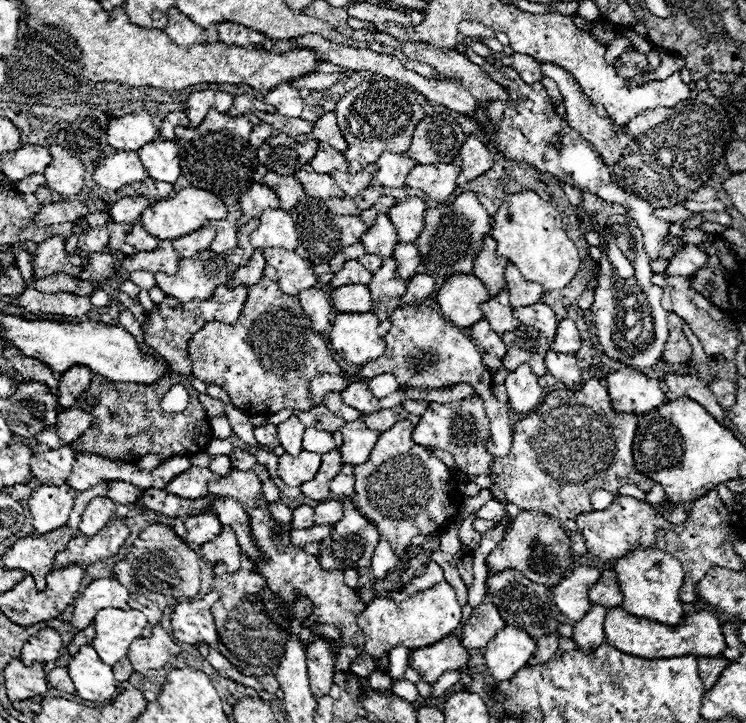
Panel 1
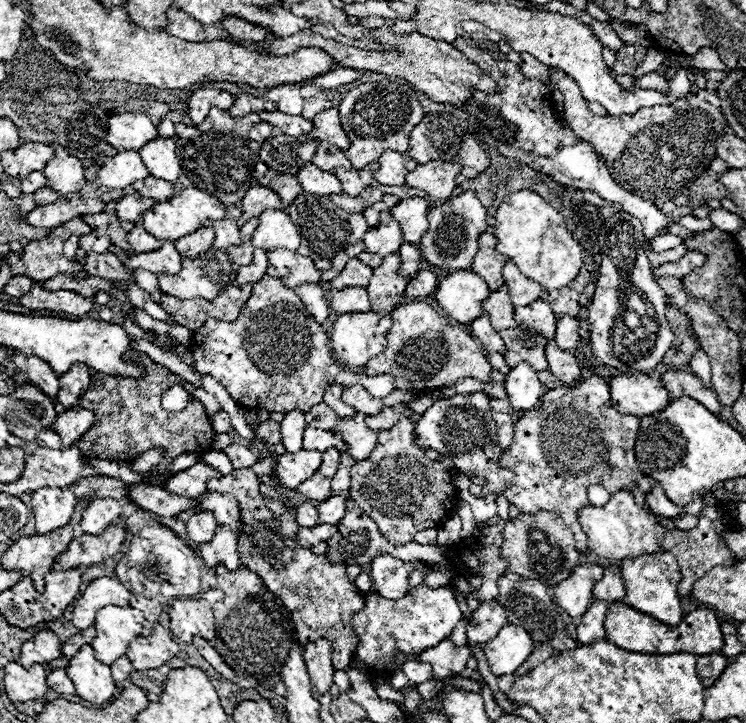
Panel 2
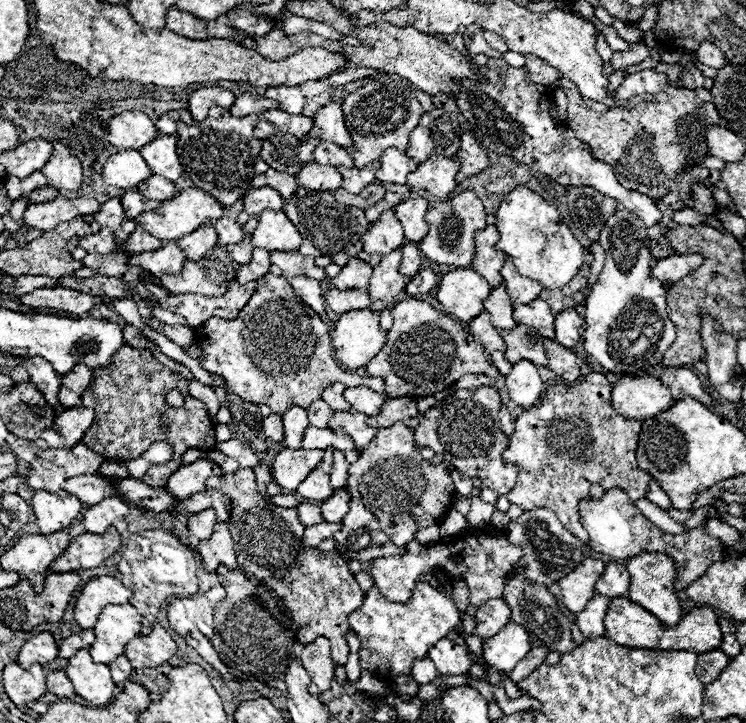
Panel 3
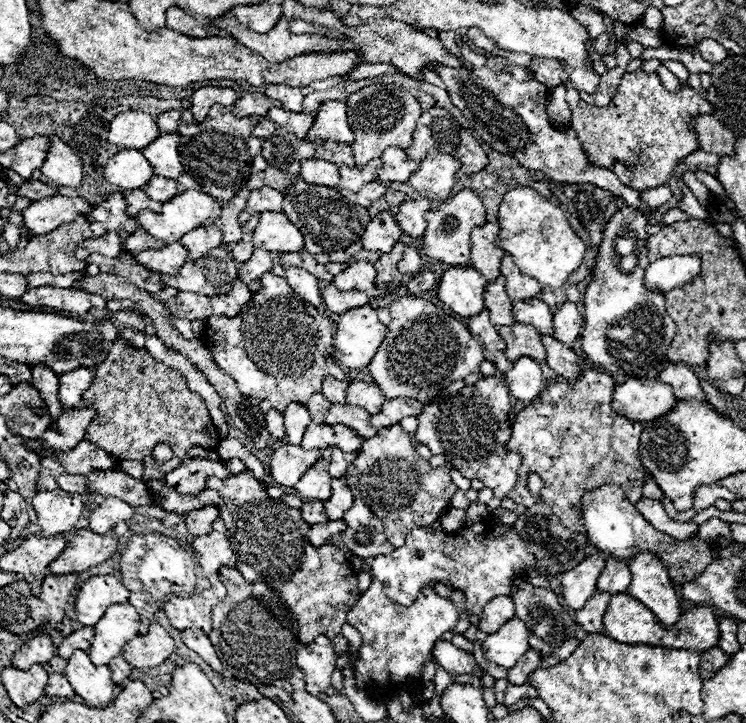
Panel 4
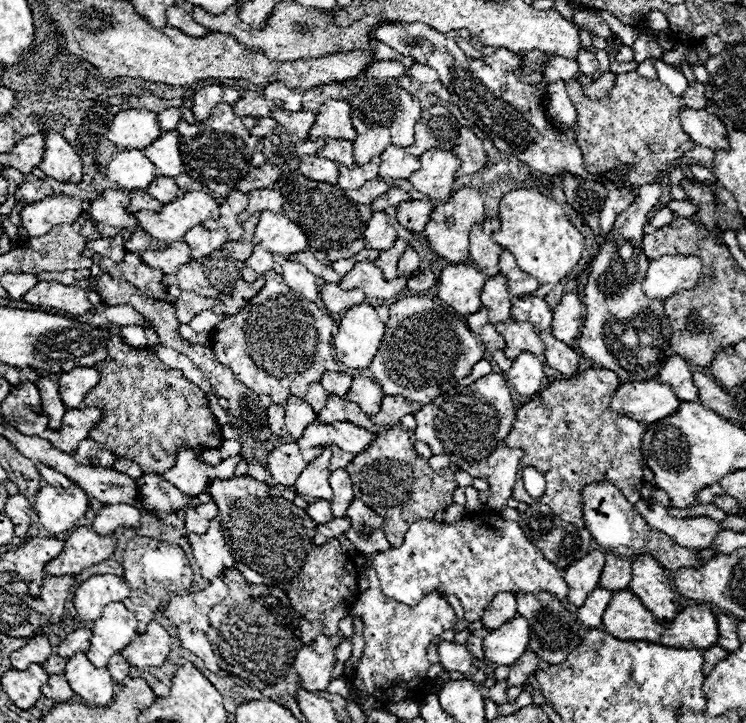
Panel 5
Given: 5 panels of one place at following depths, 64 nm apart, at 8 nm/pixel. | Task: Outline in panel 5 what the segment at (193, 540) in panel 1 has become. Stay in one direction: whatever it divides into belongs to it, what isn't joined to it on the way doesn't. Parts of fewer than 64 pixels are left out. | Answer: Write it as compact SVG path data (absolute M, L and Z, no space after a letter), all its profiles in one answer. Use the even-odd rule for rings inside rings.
M210 500L206 504L200 504L196 508L188 508L186 510L186 528L188 532L194 534L204 534L208 530L208 522L212 518L216 518L218 514L218 506Z

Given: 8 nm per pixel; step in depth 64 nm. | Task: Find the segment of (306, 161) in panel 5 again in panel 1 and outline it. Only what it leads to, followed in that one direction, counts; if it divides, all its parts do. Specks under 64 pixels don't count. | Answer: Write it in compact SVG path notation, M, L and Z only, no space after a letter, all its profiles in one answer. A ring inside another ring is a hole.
M304 166L298 174L296 174L296 180L302 184L304 192L308 196L314 196L314 198L322 198L322 200L328 200L328 198L344 198L346 194L338 188L338 184L334 182L334 178L330 174L318 174L312 170L312 166Z

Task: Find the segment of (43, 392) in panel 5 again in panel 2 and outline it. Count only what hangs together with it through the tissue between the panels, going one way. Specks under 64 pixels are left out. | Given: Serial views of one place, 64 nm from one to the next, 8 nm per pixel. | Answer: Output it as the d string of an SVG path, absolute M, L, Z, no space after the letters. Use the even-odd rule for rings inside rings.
M12 354L12 360L16 362L18 370L28 372L32 384L36 384L48 398L52 398L56 402L60 382L58 382L58 374L48 366L48 362L44 362L42 358L28 358L28 356L20 356L20 354Z

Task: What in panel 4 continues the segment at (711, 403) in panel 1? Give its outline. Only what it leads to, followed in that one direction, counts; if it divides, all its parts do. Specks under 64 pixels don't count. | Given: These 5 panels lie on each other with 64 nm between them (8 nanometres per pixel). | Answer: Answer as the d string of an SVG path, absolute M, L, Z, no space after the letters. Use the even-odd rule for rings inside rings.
M684 362L668 364L660 372L658 378L672 386L672 392L678 400L704 400L704 392L698 384L698 378L696 378L694 370Z

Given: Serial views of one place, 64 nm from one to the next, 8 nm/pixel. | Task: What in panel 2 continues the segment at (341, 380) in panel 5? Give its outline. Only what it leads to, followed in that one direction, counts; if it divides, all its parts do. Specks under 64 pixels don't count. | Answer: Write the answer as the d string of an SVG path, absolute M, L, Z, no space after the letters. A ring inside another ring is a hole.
M334 384L334 386L328 386L328 390L324 392L324 402L338 414L338 416L352 416L356 410L352 410L352 406L348 406L344 400L342 400L342 390L344 386L342 384Z

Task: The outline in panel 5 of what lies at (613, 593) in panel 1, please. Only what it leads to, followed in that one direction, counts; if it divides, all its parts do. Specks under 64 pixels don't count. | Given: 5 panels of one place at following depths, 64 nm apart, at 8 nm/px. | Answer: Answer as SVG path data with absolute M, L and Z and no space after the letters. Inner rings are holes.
M606 554L606 564L602 570L600 578L600 588L608 590L626 590L632 580L632 570L630 570L630 560L620 558L616 554Z

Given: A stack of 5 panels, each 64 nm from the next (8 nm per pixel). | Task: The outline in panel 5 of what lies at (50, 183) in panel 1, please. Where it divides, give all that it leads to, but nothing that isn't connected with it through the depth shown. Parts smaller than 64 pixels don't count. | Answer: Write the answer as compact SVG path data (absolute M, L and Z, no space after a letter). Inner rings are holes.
M52 130L44 134L46 140L46 154L40 170L60 182L80 182L82 180L82 160L68 144L68 140Z

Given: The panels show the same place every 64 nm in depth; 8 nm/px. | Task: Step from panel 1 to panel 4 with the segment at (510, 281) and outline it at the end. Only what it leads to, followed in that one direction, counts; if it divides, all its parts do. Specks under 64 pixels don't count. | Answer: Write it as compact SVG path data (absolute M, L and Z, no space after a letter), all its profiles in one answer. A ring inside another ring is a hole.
M504 254L502 256L500 272L506 278L506 290L508 290L508 296L512 300L534 298L542 290L542 286L540 286L540 282L536 278L530 278L530 276L526 276L526 274L522 274L518 270L518 266L512 262L512 256L510 254Z

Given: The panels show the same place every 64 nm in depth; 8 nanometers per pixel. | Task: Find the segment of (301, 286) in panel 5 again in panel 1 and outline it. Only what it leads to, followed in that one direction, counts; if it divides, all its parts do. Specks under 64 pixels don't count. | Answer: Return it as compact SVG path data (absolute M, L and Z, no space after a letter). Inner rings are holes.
M310 288L310 290L302 290L298 294L298 300L304 308L304 312L310 316L312 326L316 332L324 332L330 324L330 316L332 316L332 306L326 298L326 292L320 288Z

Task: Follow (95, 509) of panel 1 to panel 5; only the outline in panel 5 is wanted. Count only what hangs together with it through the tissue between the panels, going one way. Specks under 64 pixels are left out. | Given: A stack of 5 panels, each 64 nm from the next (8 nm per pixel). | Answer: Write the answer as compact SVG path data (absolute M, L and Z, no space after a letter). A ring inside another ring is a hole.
M112 504L112 506L104 506L98 516L92 522L92 530L108 536L112 534L116 528L134 528L138 526L142 514L138 508L130 506L130 504Z

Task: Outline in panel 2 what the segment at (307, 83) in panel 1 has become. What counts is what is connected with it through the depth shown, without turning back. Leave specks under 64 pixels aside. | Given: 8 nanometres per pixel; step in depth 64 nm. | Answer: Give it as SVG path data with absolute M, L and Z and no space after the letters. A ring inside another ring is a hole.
M336 68L332 72L326 72L322 76L318 76L316 80L310 80L310 84L322 86L322 88L338 88L342 84L350 84L358 78L362 78L364 72L362 70L348 70L348 68Z

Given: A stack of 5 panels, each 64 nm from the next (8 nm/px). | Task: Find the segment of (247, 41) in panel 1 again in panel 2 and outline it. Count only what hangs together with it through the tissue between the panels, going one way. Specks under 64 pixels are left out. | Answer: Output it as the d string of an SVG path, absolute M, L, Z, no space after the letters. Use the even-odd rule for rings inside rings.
M228 16L222 20L222 26L234 40L252 40L252 42L262 42L268 34L266 28L260 28L256 24L250 24L244 18L238 16Z

